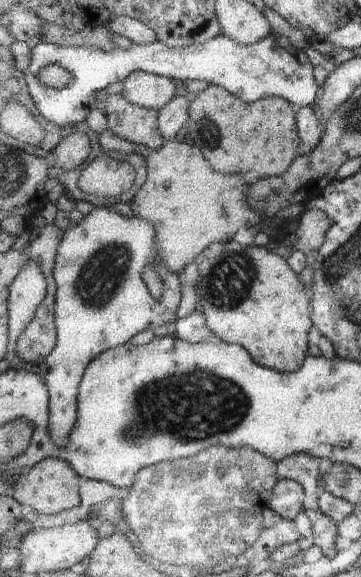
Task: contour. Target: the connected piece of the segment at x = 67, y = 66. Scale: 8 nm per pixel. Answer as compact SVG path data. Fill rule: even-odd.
M221 33L217 38L210 40L205 44L194 44L187 48L172 48L161 41L154 45L141 46L133 44L130 49L122 49L116 47L112 51L104 51L95 47L60 47L59 45L48 41L41 41L33 52L33 58L30 67L23 73L25 75L29 94L37 105L40 113L54 122L60 127L76 125L86 120L86 113L90 108L97 105L97 93L104 91L110 84L116 82L124 83L129 75L135 71L143 71L164 76L172 79L176 83L188 80L202 80L210 85L217 85L227 89L233 96L246 103L254 103L265 97L279 97L288 100L297 108L308 107L315 104L314 100L318 98L318 90L320 90L319 82L315 78L315 66L309 60L306 52L298 50L292 46L292 42L284 36L278 34L270 34L266 39L252 45L242 45L231 40L230 37ZM49 65L57 65L65 69L72 77L73 81L62 89L52 89L43 86L38 79L40 70Z

